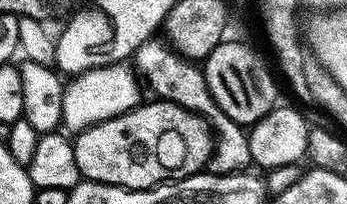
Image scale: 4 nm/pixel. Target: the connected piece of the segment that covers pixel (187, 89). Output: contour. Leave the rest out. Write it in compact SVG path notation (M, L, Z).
M153 37L136 50L134 67L139 78L146 84L147 90L149 87L156 94L153 96L157 100L185 107L187 111L202 113L204 118L208 120L208 126L214 132L212 156L208 158L207 166L207 170L211 174L238 175L247 172L253 166L250 141L248 140L249 132L241 124L226 117L226 113L222 113L222 109L216 107L214 97L210 97L210 89L206 85L203 70L195 62L177 55L159 38Z

